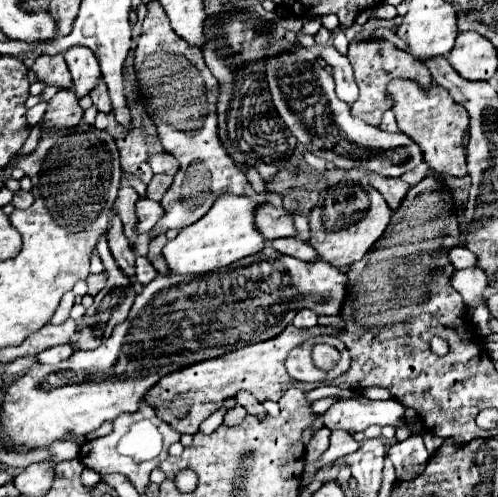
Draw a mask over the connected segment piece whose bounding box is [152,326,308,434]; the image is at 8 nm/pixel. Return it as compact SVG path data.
M288 326L282 334L278 334L274 340L266 340L266 342L258 342L258 344L250 344L246 348L228 352L224 356L212 358L212 360L204 360L198 364L192 364L190 368L182 368L178 372L172 372L168 376L164 376L162 380L158 380L158 384L154 384L154 410L156 414L170 424L174 430L178 430L180 434L196 434L198 426L212 414L216 412L222 402L226 398L236 396L238 390L248 390L252 392L260 402L262 400L278 400L280 394L284 394L290 388L308 388L306 384L300 384L296 380L292 380L284 368L284 360L288 356L288 352L292 350L292 336L294 340L302 340L300 338L302 330L294 330L292 326Z

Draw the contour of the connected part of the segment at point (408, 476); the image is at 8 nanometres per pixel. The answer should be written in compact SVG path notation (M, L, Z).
M410 436L404 442L390 446L388 458L394 462L398 480L414 480L428 464L428 450L420 436Z

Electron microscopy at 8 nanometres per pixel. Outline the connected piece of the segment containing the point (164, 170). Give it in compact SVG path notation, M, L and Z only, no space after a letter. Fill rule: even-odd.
M154 154L150 158L150 168L152 168L154 174L170 174L170 176L174 176L180 170L180 164L172 154Z

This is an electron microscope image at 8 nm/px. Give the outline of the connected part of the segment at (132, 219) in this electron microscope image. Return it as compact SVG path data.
M120 186L118 190L118 198L114 202L114 210L116 214L122 218L124 222L124 232L128 236L130 242L136 240L136 232L134 232L134 224L136 224L136 212L134 212L134 204L138 200L138 192L132 186Z

